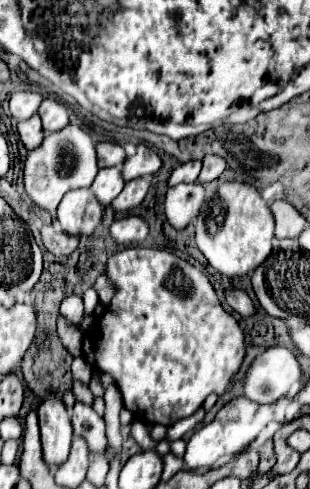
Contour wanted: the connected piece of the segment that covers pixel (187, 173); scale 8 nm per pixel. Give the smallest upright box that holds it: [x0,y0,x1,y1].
[168,160,202,186]

